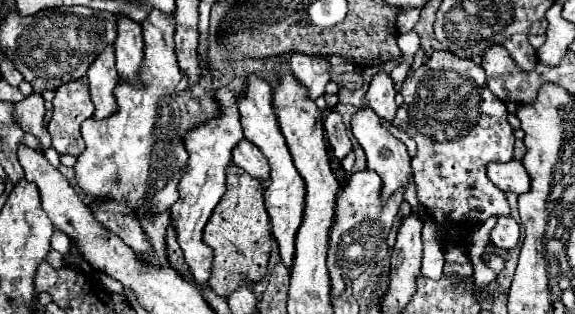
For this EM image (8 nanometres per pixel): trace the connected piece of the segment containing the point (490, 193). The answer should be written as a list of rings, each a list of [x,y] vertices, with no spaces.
[[[441,50],[433,52],[423,66],[407,74],[401,94],[405,96],[405,104],[397,110],[395,126],[407,132],[417,142],[419,152],[413,158],[417,200],[427,208],[427,212],[437,220],[441,228],[441,246],[445,252],[445,274],[471,278],[473,266],[469,262],[465,234],[473,230],[475,224],[483,224],[491,216],[509,216],[509,204],[505,194],[495,184],[491,184],[485,172],[485,166],[493,160],[495,162],[513,160],[515,138],[507,122],[507,108],[497,96],[493,96],[493,92],[489,92],[485,82],[485,72],[479,64]]]

